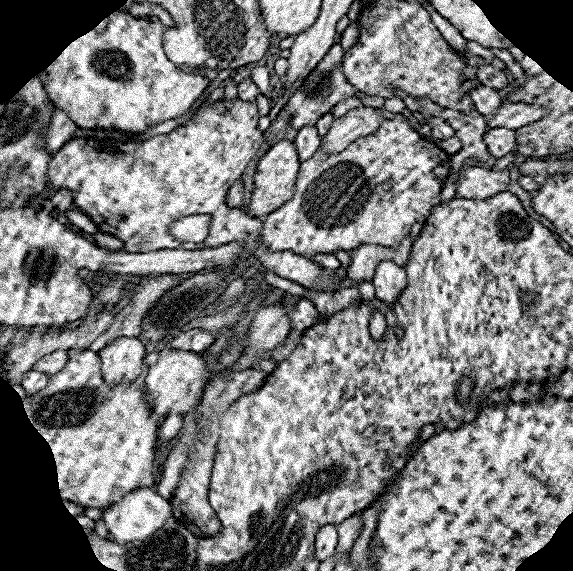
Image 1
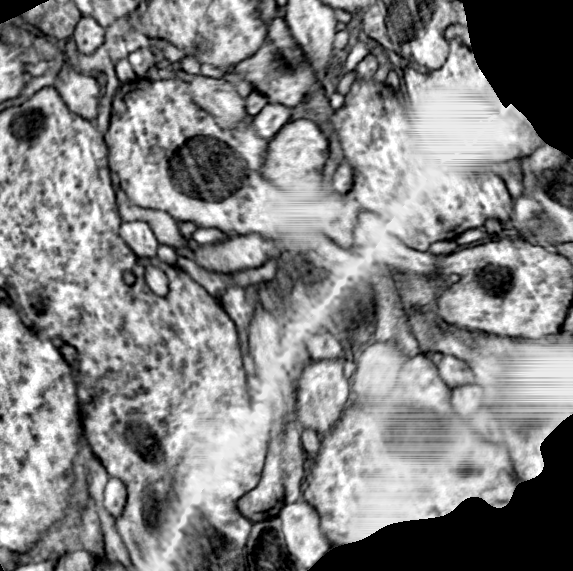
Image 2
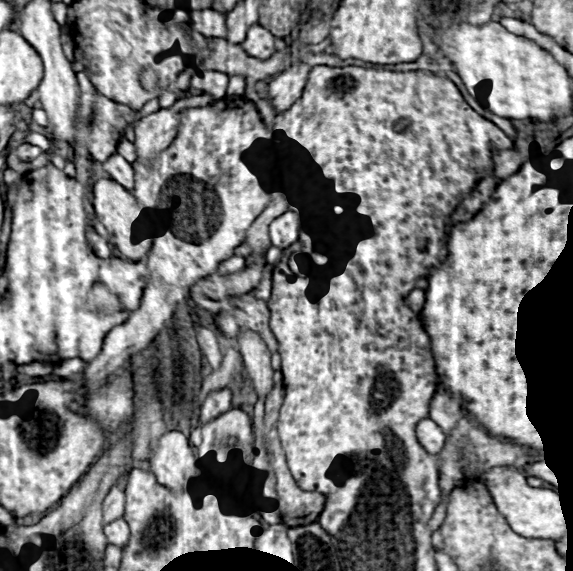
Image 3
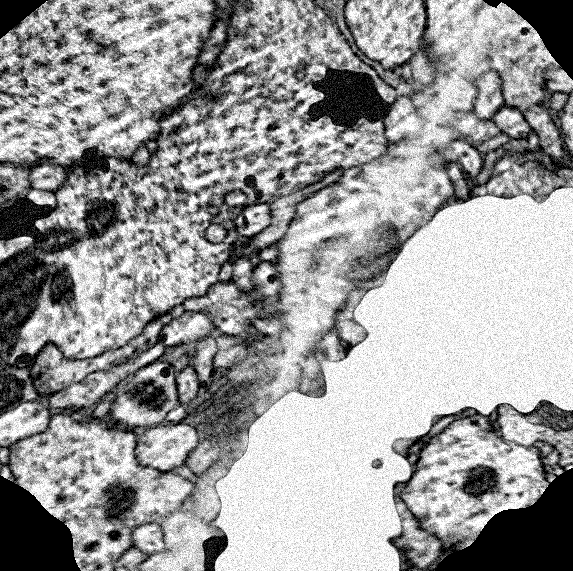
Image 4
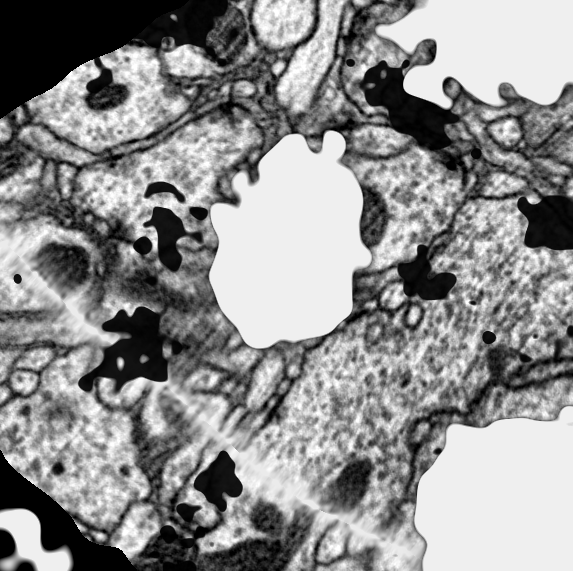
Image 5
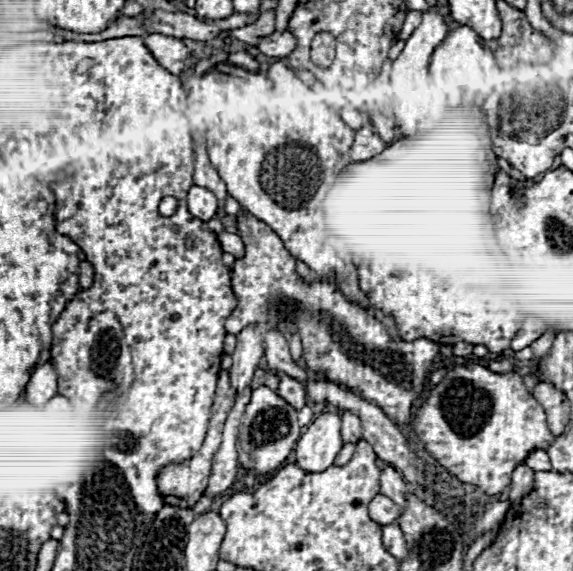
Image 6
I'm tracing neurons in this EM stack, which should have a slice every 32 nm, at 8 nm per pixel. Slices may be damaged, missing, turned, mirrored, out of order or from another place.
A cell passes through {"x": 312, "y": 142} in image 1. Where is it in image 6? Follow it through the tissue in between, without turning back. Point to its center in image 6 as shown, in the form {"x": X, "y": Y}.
{"x": 368, "y": 144}

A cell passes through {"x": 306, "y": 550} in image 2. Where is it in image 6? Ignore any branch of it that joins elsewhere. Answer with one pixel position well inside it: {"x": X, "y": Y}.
{"x": 206, "y": 533}

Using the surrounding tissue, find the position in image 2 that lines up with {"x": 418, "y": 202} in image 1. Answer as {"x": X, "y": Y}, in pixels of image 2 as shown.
{"x": 123, "y": 151}

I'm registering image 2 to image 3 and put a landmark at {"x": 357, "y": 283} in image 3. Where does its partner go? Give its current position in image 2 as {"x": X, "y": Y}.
{"x": 122, "y": 326}

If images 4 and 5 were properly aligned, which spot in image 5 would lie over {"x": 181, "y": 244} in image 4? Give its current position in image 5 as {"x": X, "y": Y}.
{"x": 354, "y": 376}

